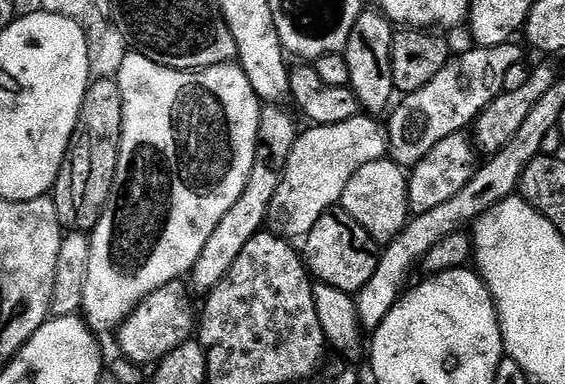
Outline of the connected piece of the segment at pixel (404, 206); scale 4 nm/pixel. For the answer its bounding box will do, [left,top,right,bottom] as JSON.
[342,159,410,239]

